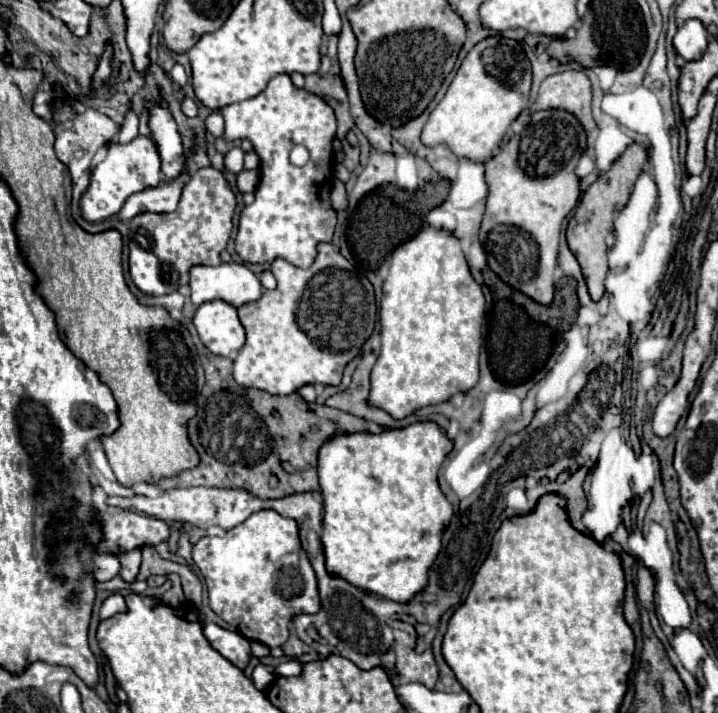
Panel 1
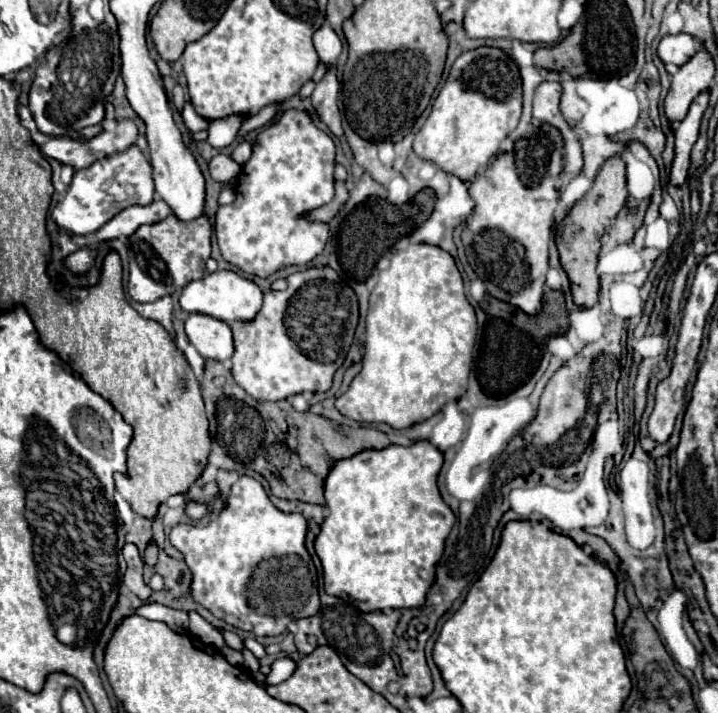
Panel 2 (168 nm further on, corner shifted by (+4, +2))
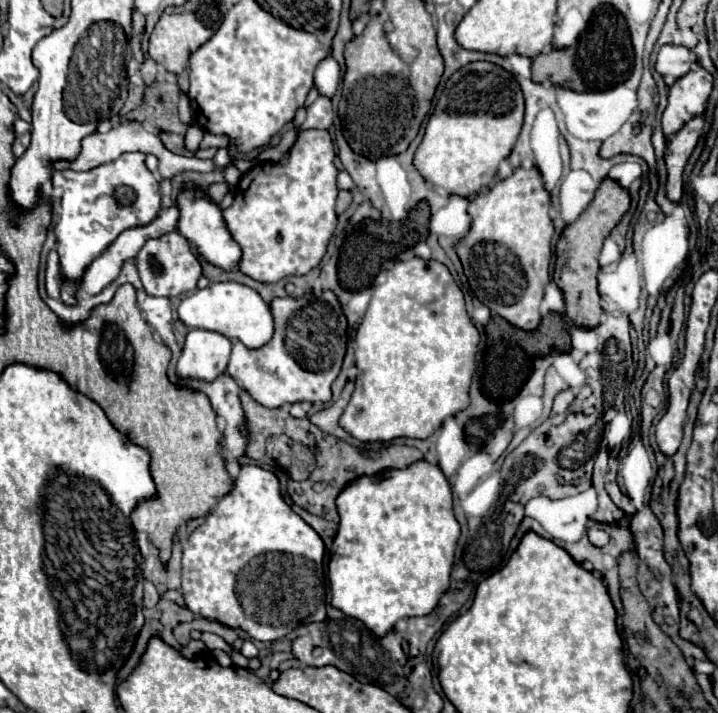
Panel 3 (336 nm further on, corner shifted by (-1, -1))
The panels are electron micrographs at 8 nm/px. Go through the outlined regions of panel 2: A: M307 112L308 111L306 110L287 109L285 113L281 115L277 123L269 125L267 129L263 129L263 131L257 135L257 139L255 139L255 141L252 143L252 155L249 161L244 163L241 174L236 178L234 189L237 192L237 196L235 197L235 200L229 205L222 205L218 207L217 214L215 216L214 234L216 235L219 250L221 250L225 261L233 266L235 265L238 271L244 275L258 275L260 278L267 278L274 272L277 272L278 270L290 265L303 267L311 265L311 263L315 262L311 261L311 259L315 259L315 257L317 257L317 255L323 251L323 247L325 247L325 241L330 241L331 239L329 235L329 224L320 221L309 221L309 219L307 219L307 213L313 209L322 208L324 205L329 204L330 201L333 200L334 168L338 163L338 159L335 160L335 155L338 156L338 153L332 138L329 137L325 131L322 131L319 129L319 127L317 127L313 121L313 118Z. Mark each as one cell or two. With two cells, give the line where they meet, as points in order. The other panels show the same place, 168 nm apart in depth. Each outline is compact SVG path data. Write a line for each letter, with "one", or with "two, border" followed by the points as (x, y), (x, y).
A: one

